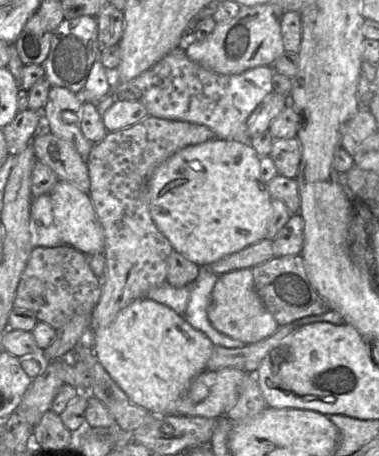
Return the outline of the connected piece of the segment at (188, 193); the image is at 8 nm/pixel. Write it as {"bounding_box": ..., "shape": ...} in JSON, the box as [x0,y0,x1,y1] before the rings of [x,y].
{"bounding_box":[149,138,272,266],"shape":[[[214,138],[200,144],[189,145],[161,163],[154,170],[149,181],[149,211],[156,227],[169,240],[175,252],[180,253],[198,266],[207,266],[266,238],[268,223],[272,216],[271,201],[268,183],[265,183],[261,178],[260,157],[245,140]]]}

